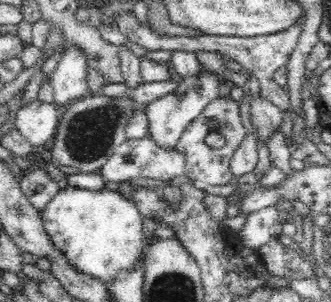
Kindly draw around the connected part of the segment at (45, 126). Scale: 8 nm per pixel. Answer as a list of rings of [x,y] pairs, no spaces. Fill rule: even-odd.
[[[36,97],[16,112],[16,129],[38,152],[50,144],[59,124],[61,110],[53,103],[47,104]]]

